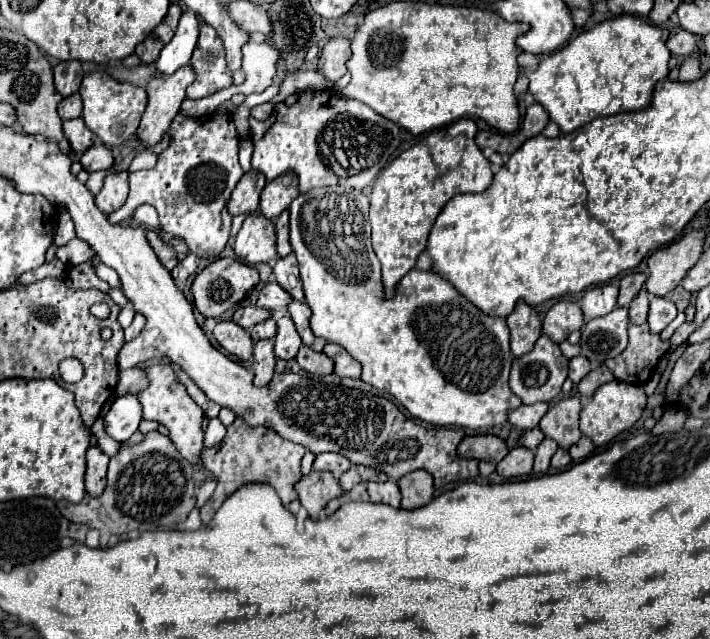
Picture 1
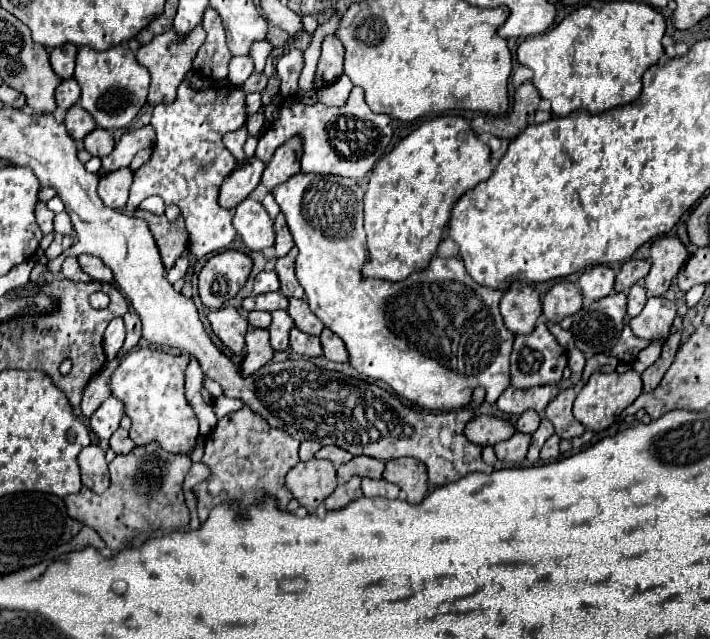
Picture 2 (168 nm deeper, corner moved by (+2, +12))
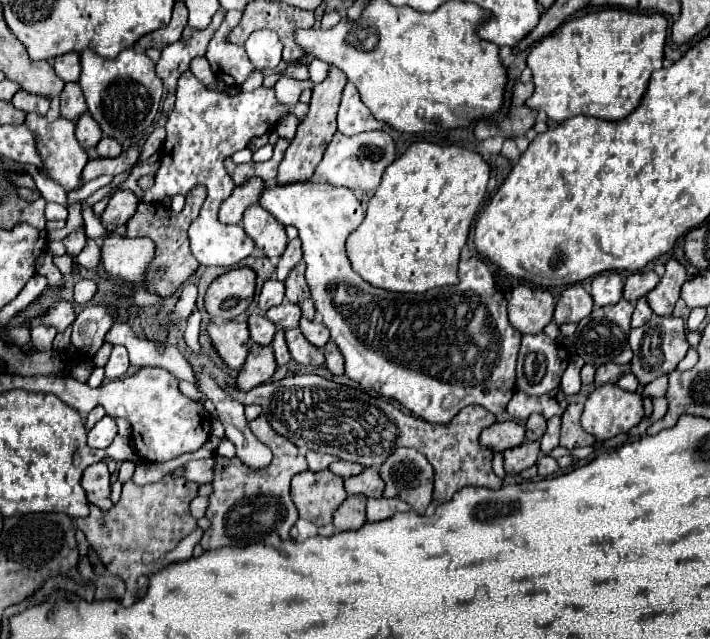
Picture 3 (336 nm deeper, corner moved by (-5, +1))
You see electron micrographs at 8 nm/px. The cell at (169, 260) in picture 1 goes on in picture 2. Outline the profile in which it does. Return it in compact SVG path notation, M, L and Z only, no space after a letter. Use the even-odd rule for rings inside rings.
M137 210L135 216L147 220L149 230L157 242L159 252L161 252L163 264L169 270L187 248L187 230L183 226L183 220L177 220L175 224L171 224L165 216L153 216L143 210Z

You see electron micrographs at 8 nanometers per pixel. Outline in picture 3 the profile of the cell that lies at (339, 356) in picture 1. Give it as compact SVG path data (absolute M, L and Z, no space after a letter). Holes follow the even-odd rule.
M328 341L324 347L324 355L326 355L326 367L332 375L342 375L344 373L344 359L340 349L336 347L336 343Z

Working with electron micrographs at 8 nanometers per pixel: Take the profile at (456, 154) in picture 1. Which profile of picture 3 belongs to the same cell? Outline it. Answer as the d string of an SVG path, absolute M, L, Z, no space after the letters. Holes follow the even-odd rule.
M412 143L402 157L386 167L380 187L368 201L362 225L348 237L348 259L354 271L370 285L398 293L424 293L434 287L458 283L460 251L468 241L476 209L484 201L488 177L488 163L474 151L456 145Z

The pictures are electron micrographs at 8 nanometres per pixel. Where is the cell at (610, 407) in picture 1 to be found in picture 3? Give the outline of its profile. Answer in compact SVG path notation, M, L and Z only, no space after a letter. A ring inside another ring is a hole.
M618 385L596 387L582 413L582 429L596 439L610 439L630 431L644 417L642 397L620 389Z

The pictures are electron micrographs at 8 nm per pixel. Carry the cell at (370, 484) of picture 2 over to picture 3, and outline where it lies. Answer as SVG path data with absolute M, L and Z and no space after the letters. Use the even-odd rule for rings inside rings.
M368 499L368 507L366 507L366 521L374 523L374 521L384 521L388 517L392 517L394 513L400 511L410 511L410 505L400 501L400 499Z

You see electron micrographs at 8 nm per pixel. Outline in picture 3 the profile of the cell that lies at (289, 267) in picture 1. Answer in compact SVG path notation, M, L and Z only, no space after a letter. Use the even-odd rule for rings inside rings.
M300 263L300 265L296 265L290 271L288 279L284 281L284 285L286 285L286 299L290 303L300 305L304 317L312 321L314 315L316 315L316 309L314 309L314 301L312 301L312 295L310 295L310 287L308 287L308 283L304 279L304 271L306 271L306 263Z

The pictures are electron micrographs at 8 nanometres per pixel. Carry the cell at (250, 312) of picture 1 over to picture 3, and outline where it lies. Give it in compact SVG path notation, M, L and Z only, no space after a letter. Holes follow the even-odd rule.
M282 303L278 307L272 307L266 313L266 319L270 319L278 329L292 329L298 327L298 321L302 317L302 311L298 305L292 303Z

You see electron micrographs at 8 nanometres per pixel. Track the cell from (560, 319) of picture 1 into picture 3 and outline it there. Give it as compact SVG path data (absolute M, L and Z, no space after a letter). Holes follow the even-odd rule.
M570 285L556 303L554 323L578 323L592 311L592 297L582 285Z

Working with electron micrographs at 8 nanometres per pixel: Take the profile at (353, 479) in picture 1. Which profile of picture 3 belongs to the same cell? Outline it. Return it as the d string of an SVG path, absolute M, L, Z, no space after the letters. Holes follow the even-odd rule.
M364 469L358 477L348 477L344 481L346 491L350 495L366 495L366 497L382 497L384 481L380 479L378 471Z

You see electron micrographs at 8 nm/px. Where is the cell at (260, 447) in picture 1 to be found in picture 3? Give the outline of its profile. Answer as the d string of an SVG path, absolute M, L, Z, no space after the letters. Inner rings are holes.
M264 415L250 421L252 433L272 449L274 459L266 469L250 471L240 459L218 459L218 465L214 469L214 481L212 481L212 495L210 495L210 507L206 511L206 517L212 521L212 527L204 531L204 537L200 545L204 551L218 549L218 547L246 547L252 543L262 541L268 533L278 533L282 539L288 539L290 529L298 521L296 505L290 499L290 479L306 471L306 459L300 455L300 449L294 447L286 437L278 435L268 419Z

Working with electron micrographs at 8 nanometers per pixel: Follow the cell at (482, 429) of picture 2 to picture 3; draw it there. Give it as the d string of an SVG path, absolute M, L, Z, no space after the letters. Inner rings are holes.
M516 421L494 423L480 435L480 445L492 451L506 451L510 447L518 447L524 443L524 425Z

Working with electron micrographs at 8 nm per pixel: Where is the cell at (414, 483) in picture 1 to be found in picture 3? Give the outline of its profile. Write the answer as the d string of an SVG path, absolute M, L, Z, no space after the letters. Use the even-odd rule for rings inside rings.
M398 447L378 469L382 481L386 483L384 497L396 497L418 513L424 515L432 501L434 469L430 461L412 447Z

